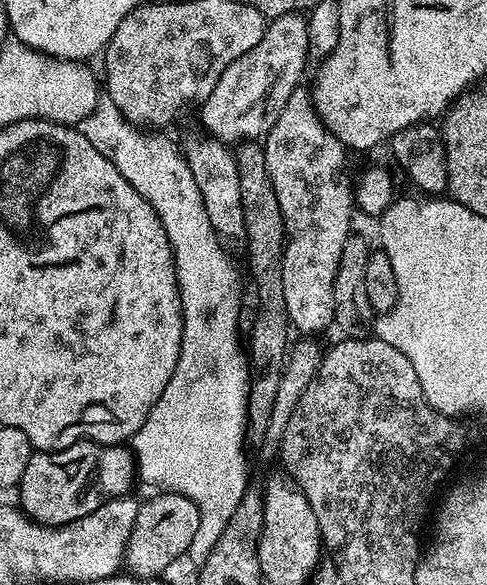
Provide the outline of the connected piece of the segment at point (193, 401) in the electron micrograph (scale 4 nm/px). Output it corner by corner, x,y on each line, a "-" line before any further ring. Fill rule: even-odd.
107,97
99,100
92,115
79,124
78,130
90,145
94,145
94,149
98,149
98,153
102,153
102,157
112,160
118,173
122,173
122,177
126,177
126,181
130,181
130,185
134,185
134,189
138,189
138,193
142,193
144,200
155,209
162,221
162,229
166,229
172,256
176,258
176,280
184,318
178,365
174,365
174,373
166,389
162,389
162,397
154,401
146,421
142,421
138,433
132,436
130,450
136,460
137,472
156,471
156,483
160,486
157,488
178,493
198,505
200,524
194,533
192,546
188,548
187,558
201,565
222,537
250,479
248,463
244,460
250,368
242,346
242,331
240,335
240,291
236,288
236,271
232,268
231,257
224,252
225,244
212,228
194,173
190,173
188,162
177,144
175,147
164,133
149,133
133,127

